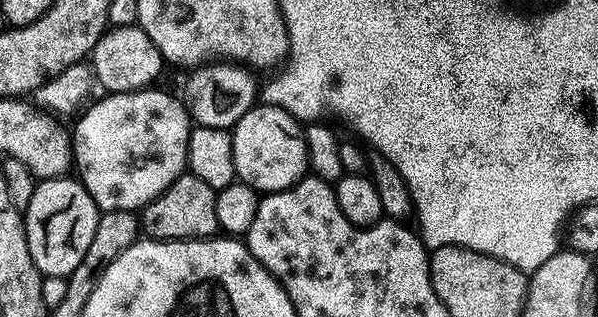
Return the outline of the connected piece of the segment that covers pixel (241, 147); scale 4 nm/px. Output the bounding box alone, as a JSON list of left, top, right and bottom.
[232,104,308,192]

